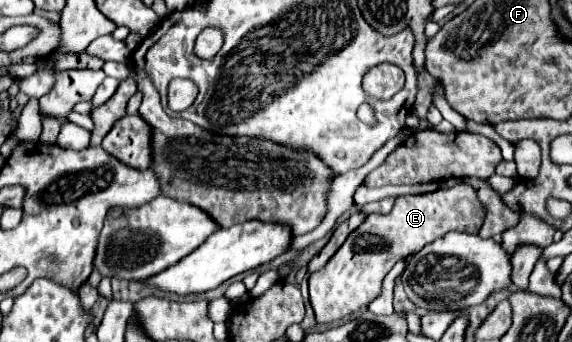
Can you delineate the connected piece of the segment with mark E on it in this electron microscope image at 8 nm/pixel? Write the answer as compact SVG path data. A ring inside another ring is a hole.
M454 185L450 189L438 189L418 197L396 197L396 203L388 215L368 215L366 221L348 235L328 265L310 273L310 303L316 323L328 325L330 321L338 321L368 307L368 303L380 295L386 273L400 257L418 253L424 245L454 229L476 233L482 227L482 221L484 207L476 197L476 189L470 185Z

